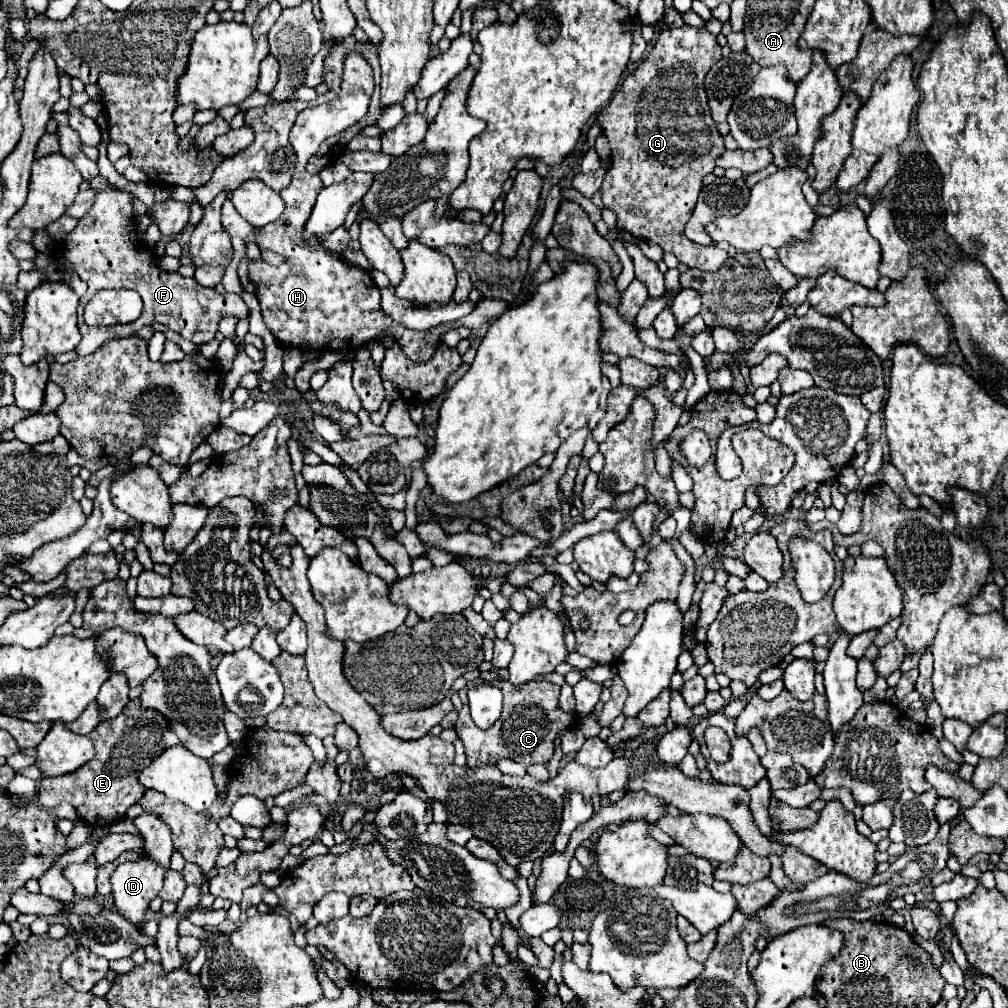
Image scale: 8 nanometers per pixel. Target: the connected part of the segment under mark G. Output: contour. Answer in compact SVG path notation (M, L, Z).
M691 25L663 29L649 55L623 79L623 95L613 95L609 105L603 107L603 111L597 115L597 123L601 125L603 135L611 145L611 167L607 169L605 181L601 185L603 205L617 215L617 227L631 233L633 237L655 241L663 251L673 253L679 263L697 267L701 271L717 271L727 259L725 249L701 247L689 241L683 233L683 227L695 209L703 177L713 173L715 159L725 151L723 137L709 113L709 103L703 87L705 75L719 59L721 45L707 29L697 29Z

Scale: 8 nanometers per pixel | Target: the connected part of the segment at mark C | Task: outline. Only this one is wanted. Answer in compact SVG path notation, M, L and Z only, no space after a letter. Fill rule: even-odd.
M497 681L495 683L503 691L503 713L495 725L489 729L479 729L471 721L469 705L467 705L467 687L459 691L463 701L463 709L459 711L459 719L455 723L455 731L465 745L467 765L497 765L499 759L509 757L523 765L543 763L547 765L555 753L555 739L559 733L577 725L577 717L559 707L561 687L553 683L529 683L515 687L513 683Z

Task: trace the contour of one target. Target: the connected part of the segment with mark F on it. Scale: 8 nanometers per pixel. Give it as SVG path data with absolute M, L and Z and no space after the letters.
M103 175L93 177L93 181L89 181L89 189L95 191L93 205L61 245L65 249L65 257L71 261L79 277L89 285L79 303L79 331L83 339L75 349L77 355L91 355L105 341L117 337L115 327L95 329L83 321L87 301L101 289L133 289L143 299L143 315L129 325L121 325L121 337L129 337L143 325L153 325L159 321L169 325L169 329L179 333L183 339L203 345L215 337L223 315L235 315L237 319L247 319L251 315L249 307L237 293L219 293L215 289L201 287L195 279L181 277L179 273L165 273L157 265L155 253L147 251L147 245L141 245L139 237L135 235L135 195L131 191L111 185Z

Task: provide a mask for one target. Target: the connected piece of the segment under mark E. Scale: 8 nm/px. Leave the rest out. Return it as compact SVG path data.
M139 699L129 701L125 705L125 709L117 717L113 717L111 721L101 721L93 729L93 733L89 733L89 739L95 743L95 757L89 763L85 763L81 769L77 769L77 771L73 771L69 775L51 777L51 779L43 777L39 781L39 803L45 809L53 809L61 801L67 801L77 809L79 817L85 823L89 823L91 827L105 827L105 825L111 825L111 823L123 819L127 809L131 805L135 805L145 793L145 787L137 781L141 769L145 769L153 761L153 757L159 757L165 749L181 745L181 741L177 739L173 729L169 729L169 719L161 717L159 711L143 711Z

